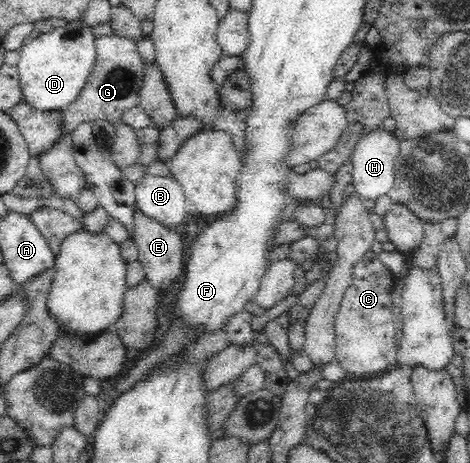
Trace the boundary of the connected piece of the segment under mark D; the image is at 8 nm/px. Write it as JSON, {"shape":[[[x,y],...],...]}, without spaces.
{"shape":[[[81,16],[66,21],[63,26],[39,33],[37,37],[32,38],[31,42],[20,46],[21,57],[16,67],[19,69],[19,75],[21,75],[23,101],[41,110],[63,110],[77,100],[85,87],[93,66],[95,66],[95,60],[97,60],[95,40],[98,36],[95,35],[93,28],[94,26],[89,25]]]}

